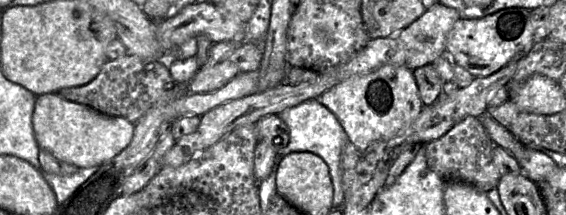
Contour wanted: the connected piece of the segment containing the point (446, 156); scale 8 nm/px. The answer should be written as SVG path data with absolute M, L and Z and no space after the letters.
M468 116L435 141L425 144L427 165L445 183L459 181L488 192L500 179L492 156L494 145L478 117Z

